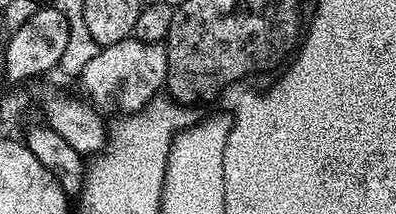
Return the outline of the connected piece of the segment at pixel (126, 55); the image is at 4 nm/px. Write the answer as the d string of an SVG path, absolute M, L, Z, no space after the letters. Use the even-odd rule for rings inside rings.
M133 36L120 40L111 46L99 49L96 60L84 68L80 75L90 90L99 90L102 94L114 94L114 98L123 106L123 111L141 110L147 102L166 86L168 76L168 52L162 42L142 42Z

